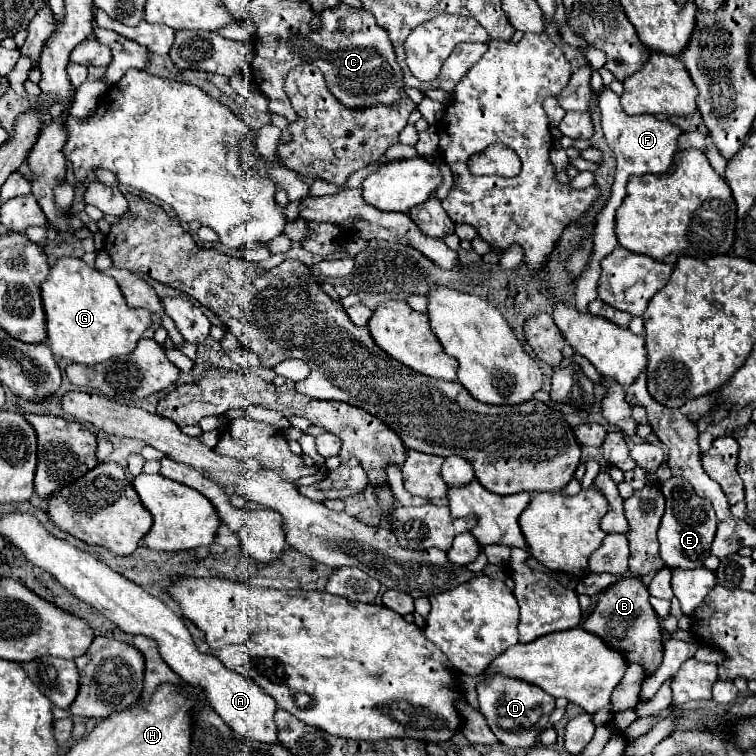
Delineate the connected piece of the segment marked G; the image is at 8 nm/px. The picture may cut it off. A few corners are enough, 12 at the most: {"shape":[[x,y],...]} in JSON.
{"shape":[[60,257],[40,291],[56,357],[128,355],[152,325],[114,279]]}

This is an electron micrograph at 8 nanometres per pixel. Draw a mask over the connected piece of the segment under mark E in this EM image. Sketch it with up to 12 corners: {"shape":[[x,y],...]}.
{"shape":[[686,479],[660,485],[658,529],[668,567],[694,569],[710,555],[714,505]]}

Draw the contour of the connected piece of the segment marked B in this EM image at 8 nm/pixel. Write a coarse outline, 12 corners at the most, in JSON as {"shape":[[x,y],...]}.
{"shape":[[638,577],[600,591],[582,627],[658,669],[660,617]]}

